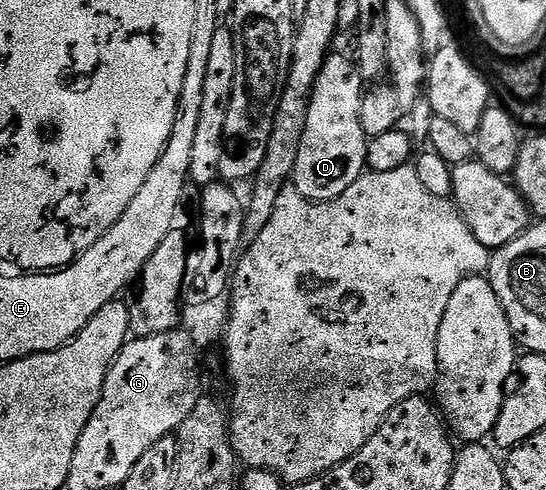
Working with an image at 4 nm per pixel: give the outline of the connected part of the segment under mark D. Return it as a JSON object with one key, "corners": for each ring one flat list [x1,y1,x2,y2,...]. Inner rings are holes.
{"corners":[[327,55,314,78,306,129,296,154,292,187,309,200,334,200,367,171,368,138,360,118,364,81,357,63,346,56]]}

